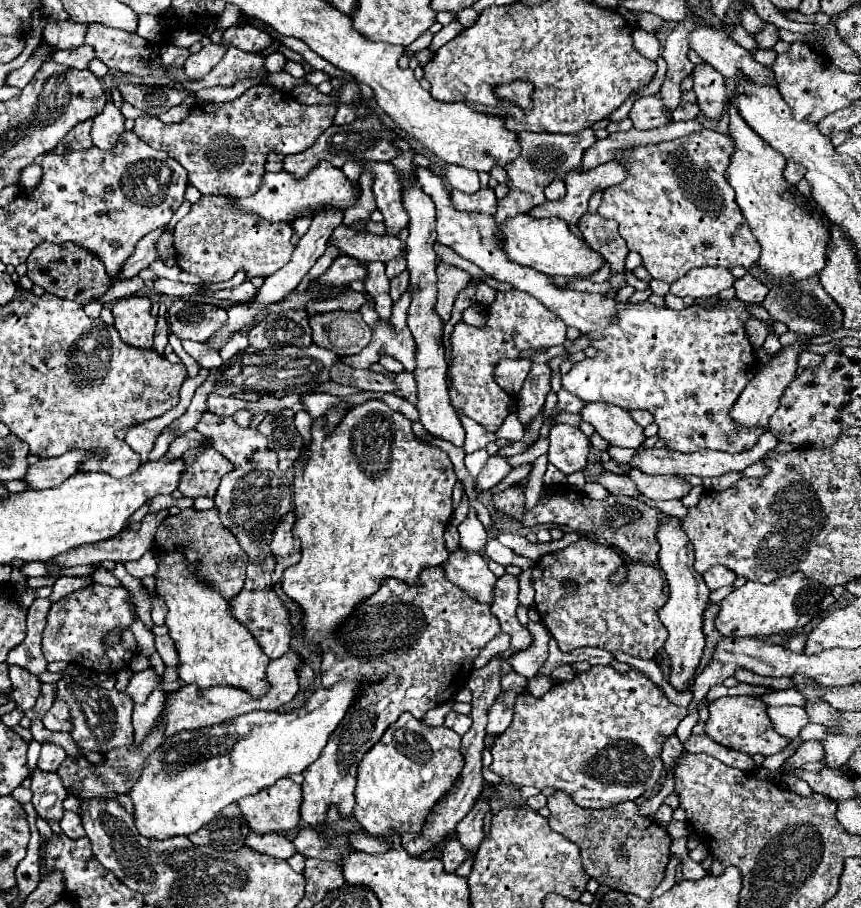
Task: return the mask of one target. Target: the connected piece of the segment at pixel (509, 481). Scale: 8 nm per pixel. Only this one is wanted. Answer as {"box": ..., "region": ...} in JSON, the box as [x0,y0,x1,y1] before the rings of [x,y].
{"box":[490,464,532,493],"region":[[[522,464],[521,466],[512,470],[501,482],[490,489],[491,493],[499,493],[507,489],[510,485],[521,482],[525,479],[532,469],[531,464]]]}

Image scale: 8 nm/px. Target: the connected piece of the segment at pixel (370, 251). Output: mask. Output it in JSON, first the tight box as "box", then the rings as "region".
{"box":[329,225,403,261],"region":[[[345,225],[333,229],[329,245],[337,247],[343,255],[355,257],[359,261],[391,261],[403,255],[403,243],[397,237],[376,235],[367,231],[357,231]]]}

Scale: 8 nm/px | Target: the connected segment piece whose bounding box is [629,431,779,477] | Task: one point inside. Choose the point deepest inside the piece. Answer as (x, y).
(705, 463)

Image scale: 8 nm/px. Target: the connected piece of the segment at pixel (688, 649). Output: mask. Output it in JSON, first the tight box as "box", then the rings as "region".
{"box":[657,517,711,691],"region":[[[665,517],[661,523],[661,529],[657,533],[657,539],[661,543],[659,565],[665,571],[665,577],[669,583],[669,601],[661,609],[659,619],[665,625],[665,629],[669,631],[669,637],[663,645],[663,649],[669,655],[669,661],[671,661],[669,663],[669,667],[671,667],[669,683],[677,691],[687,691],[693,683],[693,677],[695,677],[697,667],[699,667],[701,657],[703,657],[705,635],[703,635],[701,627],[703,627],[703,611],[707,607],[707,599],[709,599],[711,591],[705,585],[703,577],[693,569],[693,545],[687,541],[679,523],[681,523],[679,519]]]}

